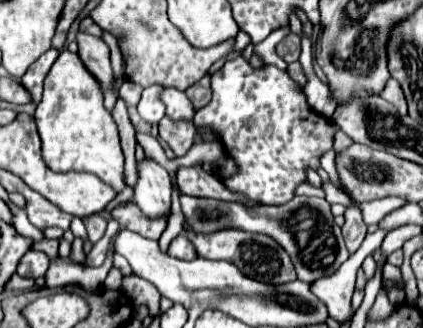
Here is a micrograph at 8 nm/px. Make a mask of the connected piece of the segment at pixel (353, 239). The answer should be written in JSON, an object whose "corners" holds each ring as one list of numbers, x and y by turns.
{"corners":[[349,207,345,211,345,225,343,229,343,237,350,254,355,253,361,245,361,241,365,239,367,233,367,225,361,219,361,211,357,207]]}

